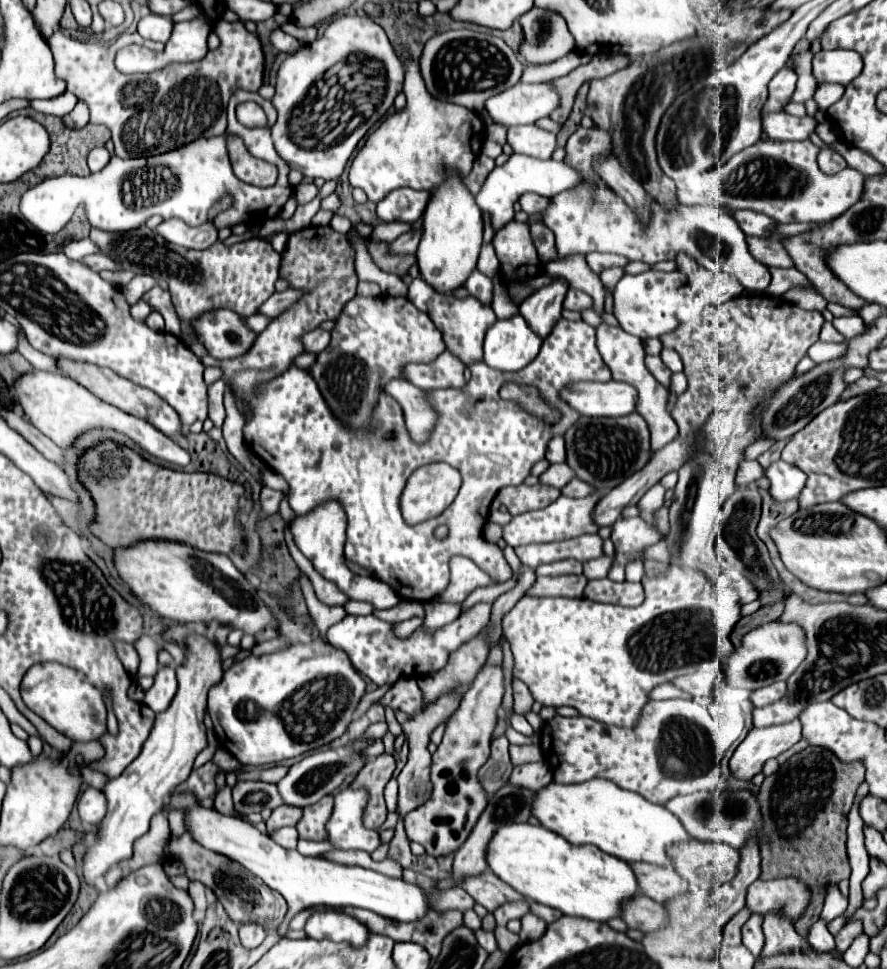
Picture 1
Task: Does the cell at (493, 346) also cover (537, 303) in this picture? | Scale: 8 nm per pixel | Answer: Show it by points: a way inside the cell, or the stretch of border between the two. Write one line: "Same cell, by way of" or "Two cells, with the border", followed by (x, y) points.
Two cells, with the border (519, 313), (521, 313), (522, 318), (525, 318), (526, 322), (529, 323), (529, 327), (537, 335), (539, 335), (543, 341)

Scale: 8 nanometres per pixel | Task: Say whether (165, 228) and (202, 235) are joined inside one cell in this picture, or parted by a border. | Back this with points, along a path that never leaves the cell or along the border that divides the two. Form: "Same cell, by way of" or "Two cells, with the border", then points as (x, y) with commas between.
Same cell, by way of (197, 242)

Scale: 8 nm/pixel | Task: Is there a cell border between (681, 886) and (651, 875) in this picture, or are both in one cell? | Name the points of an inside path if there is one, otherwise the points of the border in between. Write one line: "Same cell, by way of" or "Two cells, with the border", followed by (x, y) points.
Same cell, by way of (675, 882)

